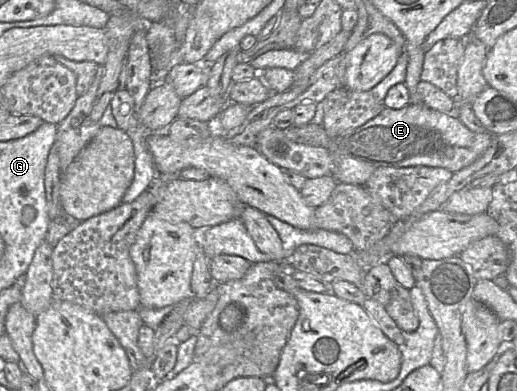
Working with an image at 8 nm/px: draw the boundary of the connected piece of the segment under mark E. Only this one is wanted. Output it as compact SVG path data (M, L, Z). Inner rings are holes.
M410 102L401 109L384 107L374 118L360 127L329 135L323 125L312 122L283 129L291 141L323 147L345 158L370 163L376 167L441 167L452 173L474 162L491 144L494 134L468 129L454 113L443 113L422 103Z

